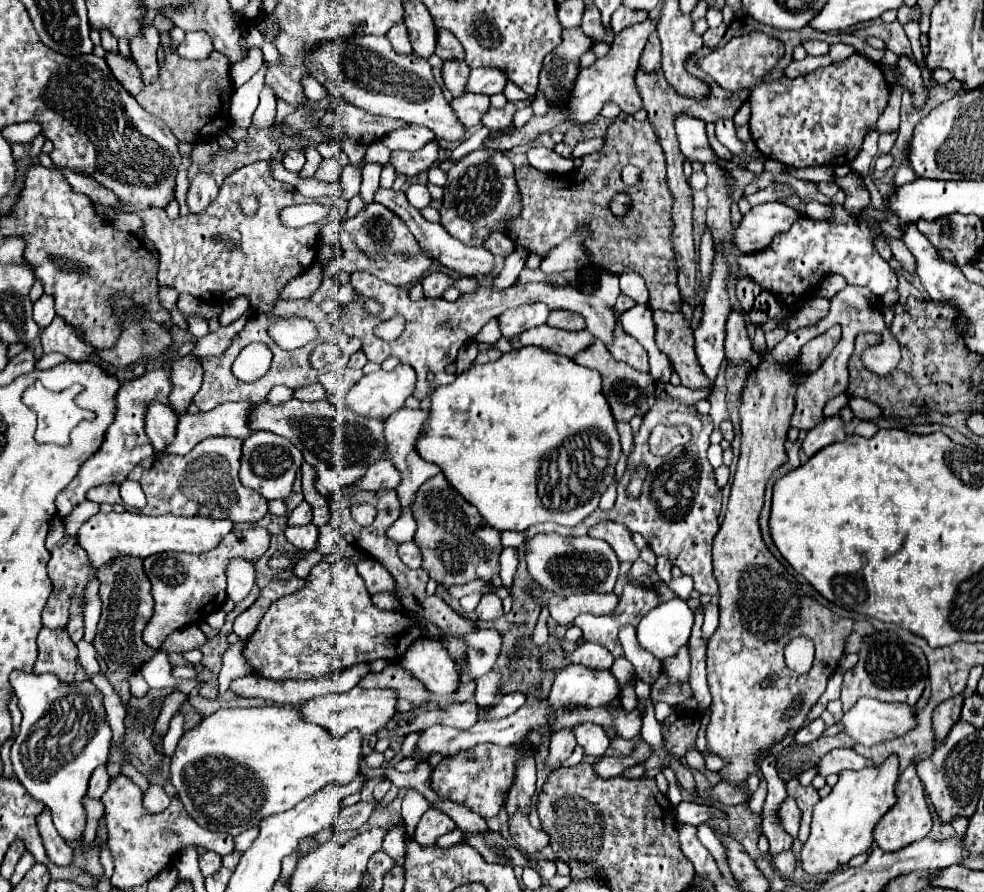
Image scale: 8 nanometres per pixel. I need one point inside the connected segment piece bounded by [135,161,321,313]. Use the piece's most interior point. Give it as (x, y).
(221, 253)

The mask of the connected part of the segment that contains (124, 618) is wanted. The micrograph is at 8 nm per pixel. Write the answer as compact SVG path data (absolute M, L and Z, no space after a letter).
M115 559L111 563L107 563L107 567L103 567L103 571L99 571L99 581L101 581L101 601L103 601L103 609L101 609L101 619L97 625L97 635L93 639L93 647L99 653L99 657L105 661L105 677L107 681L113 685L115 693L121 697L123 707L127 709L127 715L139 723L143 721L143 717L139 717L139 709L129 707L129 675L139 671L143 663L147 663L153 655L155 649L147 647L141 639L143 627L147 625L147 621L153 615L153 595L151 595L151 583L143 571L141 559Z

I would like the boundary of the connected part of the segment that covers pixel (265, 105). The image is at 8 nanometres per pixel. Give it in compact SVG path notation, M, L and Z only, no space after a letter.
M264 86L259 95L259 105L253 115L251 126L258 130L269 129L276 116L276 99L273 91Z

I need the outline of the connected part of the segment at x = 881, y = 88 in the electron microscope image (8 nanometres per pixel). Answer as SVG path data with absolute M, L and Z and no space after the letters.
M853 53L849 59L831 63L829 67L821 67L813 73L801 75L797 79L777 79L773 83L759 83L751 89L751 139L757 149L767 159L775 159L779 163L791 167L815 167L815 165L833 165L835 157L837 163L851 163L859 151L867 127L877 123L877 117L885 111L889 99L887 83L883 81L881 69L867 61L867 57Z

